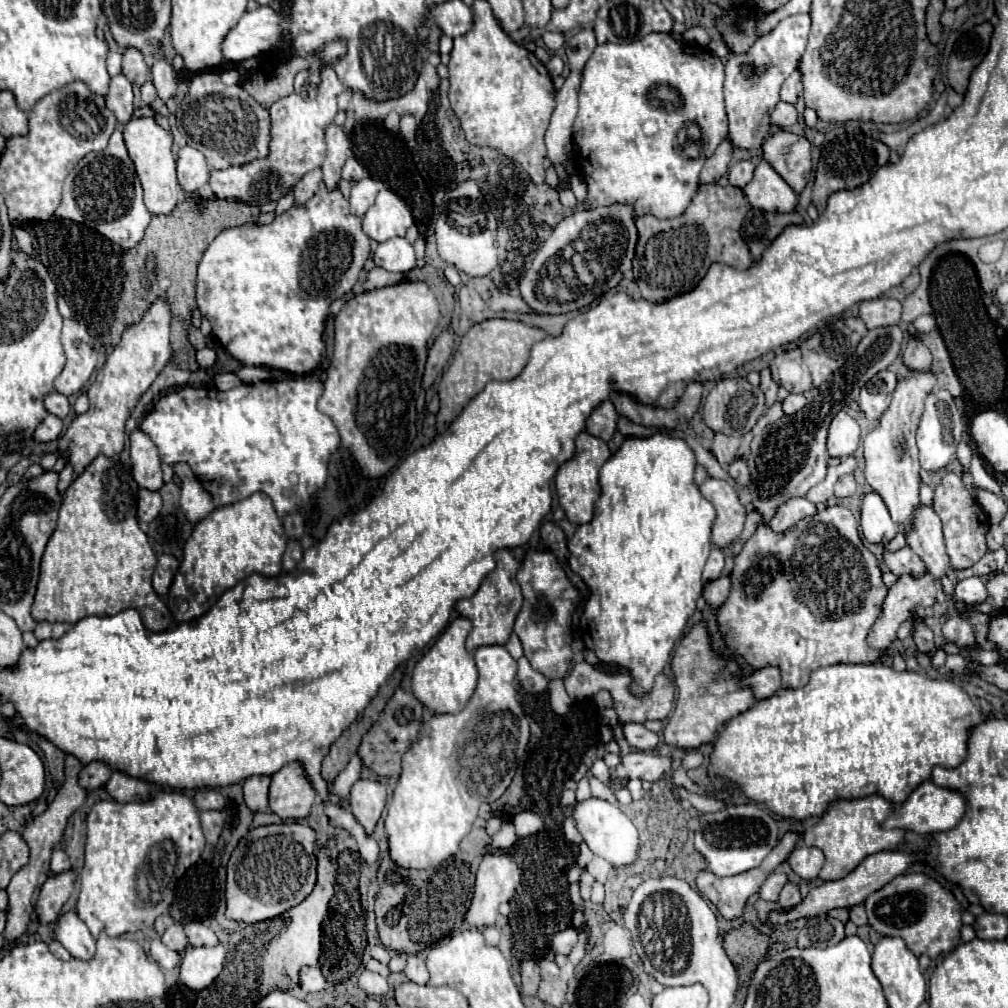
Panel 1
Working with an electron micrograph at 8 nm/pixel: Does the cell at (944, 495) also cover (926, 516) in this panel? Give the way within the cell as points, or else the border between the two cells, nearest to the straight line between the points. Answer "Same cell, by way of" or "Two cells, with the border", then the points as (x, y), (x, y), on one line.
Two cells, with the border (933, 507), (935, 510), (938, 511), (940, 521), (942, 522), (943, 538), (946, 542), (947, 554), (950, 556), (951, 566), (955, 570)

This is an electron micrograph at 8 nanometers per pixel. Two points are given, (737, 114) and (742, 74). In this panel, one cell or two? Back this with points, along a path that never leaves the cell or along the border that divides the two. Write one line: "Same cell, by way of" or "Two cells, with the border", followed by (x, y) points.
Same cell, by way of (740, 94)

